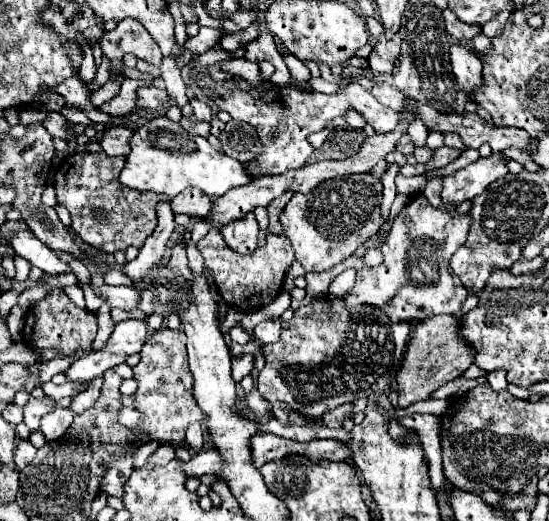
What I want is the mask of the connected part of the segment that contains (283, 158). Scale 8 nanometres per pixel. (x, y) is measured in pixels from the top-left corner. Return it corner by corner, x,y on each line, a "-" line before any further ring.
195,65
195,67
197,67
199,73
205,73
205,77
195,79
197,87
203,93
207,93
207,89
221,93
223,99
213,99
215,105
221,111
227,111
233,119
247,121
257,129
257,133
263,141
263,155
259,155
257,163
261,165
265,175
281,175
285,171
303,167
307,163
307,157
315,150
312,145
309,145
307,135
321,131
333,117
341,117
347,109
357,109
365,117
365,121
373,125
373,129
377,133
391,131
395,127
395,123
399,121
397,111
391,111
391,109
379,105
379,101
359,83
349,83
347,89
337,91
335,95
323,95
323,93
317,93
317,91
303,91
303,89
297,89
297,87
291,87
291,85
273,87
273,89
267,89
265,93
255,93
255,91
243,93
239,89
227,91
223,87
223,83
231,75
221,73
217,69
217,65
213,65
209,69
201,69
199,65

